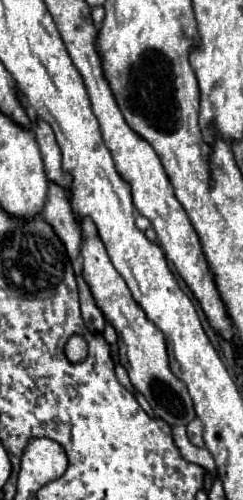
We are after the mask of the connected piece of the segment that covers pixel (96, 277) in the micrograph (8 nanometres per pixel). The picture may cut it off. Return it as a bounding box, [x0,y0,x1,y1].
[80,217,196,425]

